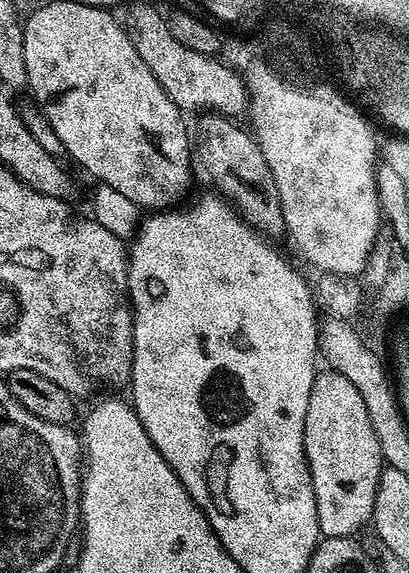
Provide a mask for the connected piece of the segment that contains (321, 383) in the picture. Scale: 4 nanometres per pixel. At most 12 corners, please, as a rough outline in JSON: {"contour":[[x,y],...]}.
{"contour":[[325,368],[303,444],[322,538],[373,517],[374,415]]}

